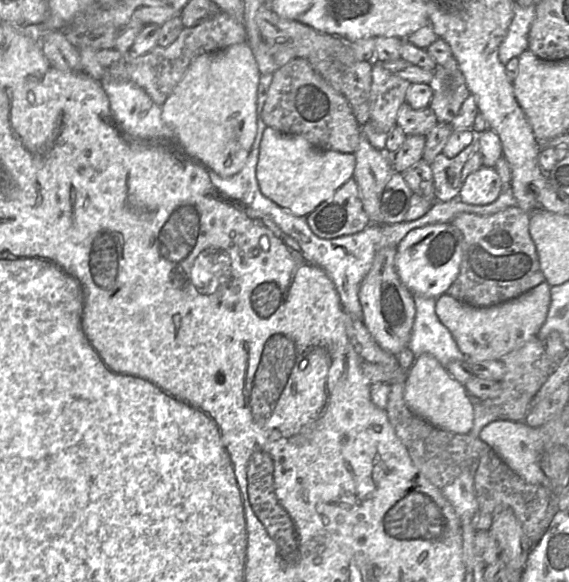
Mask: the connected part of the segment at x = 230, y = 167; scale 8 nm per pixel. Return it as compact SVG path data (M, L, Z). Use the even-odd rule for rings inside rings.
M249 43L234 44L195 58L162 105L161 118L173 129L180 150L227 178L245 165L257 132L260 72Z

